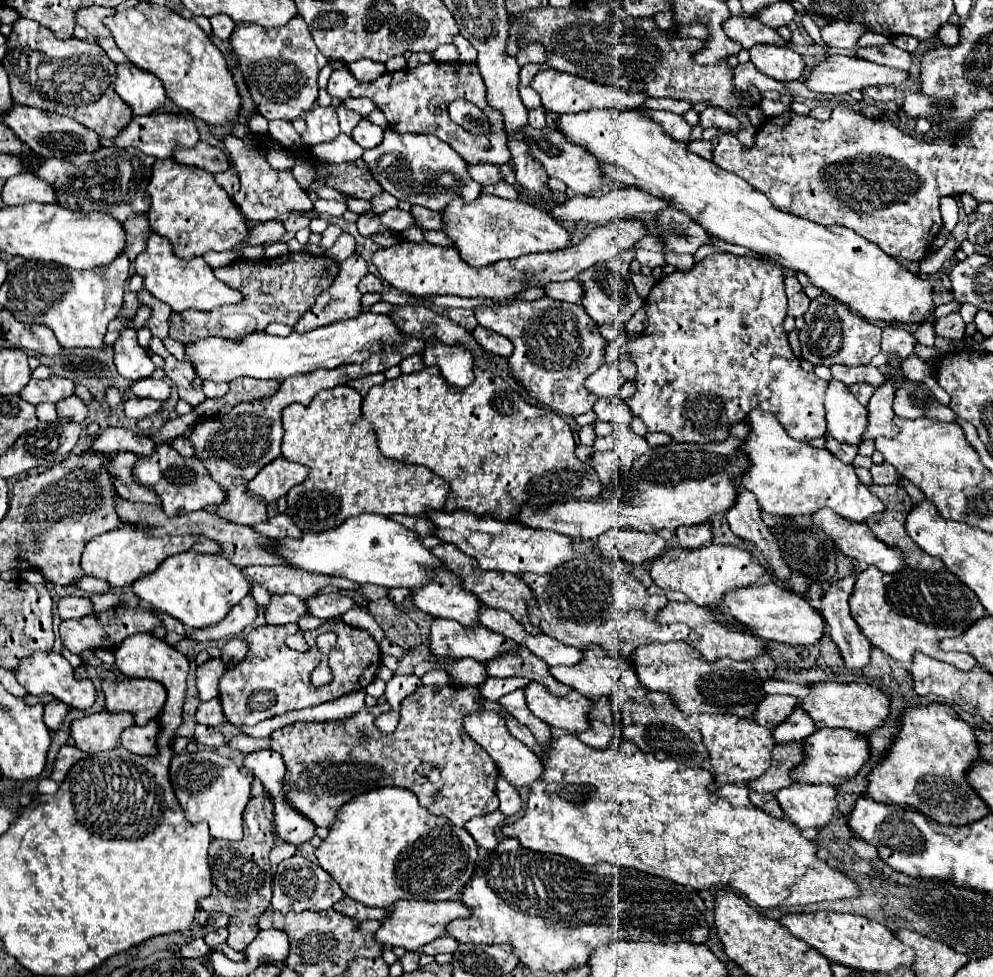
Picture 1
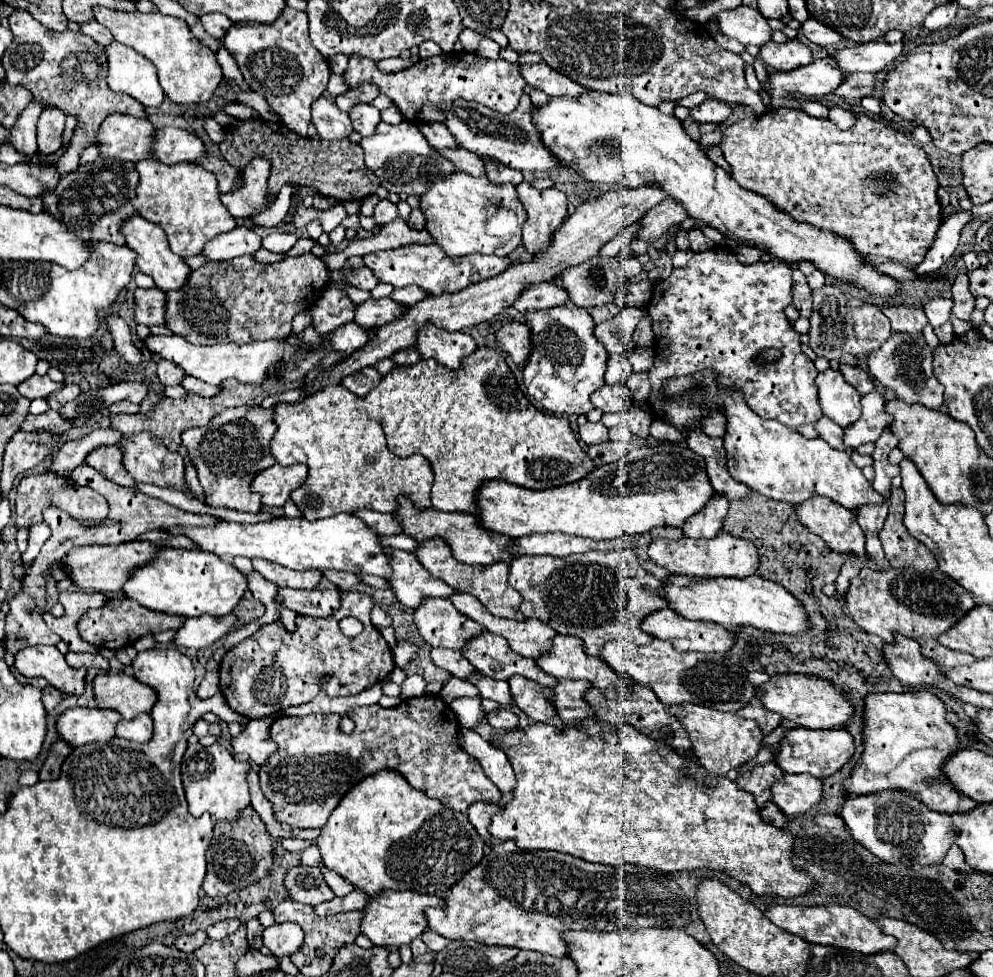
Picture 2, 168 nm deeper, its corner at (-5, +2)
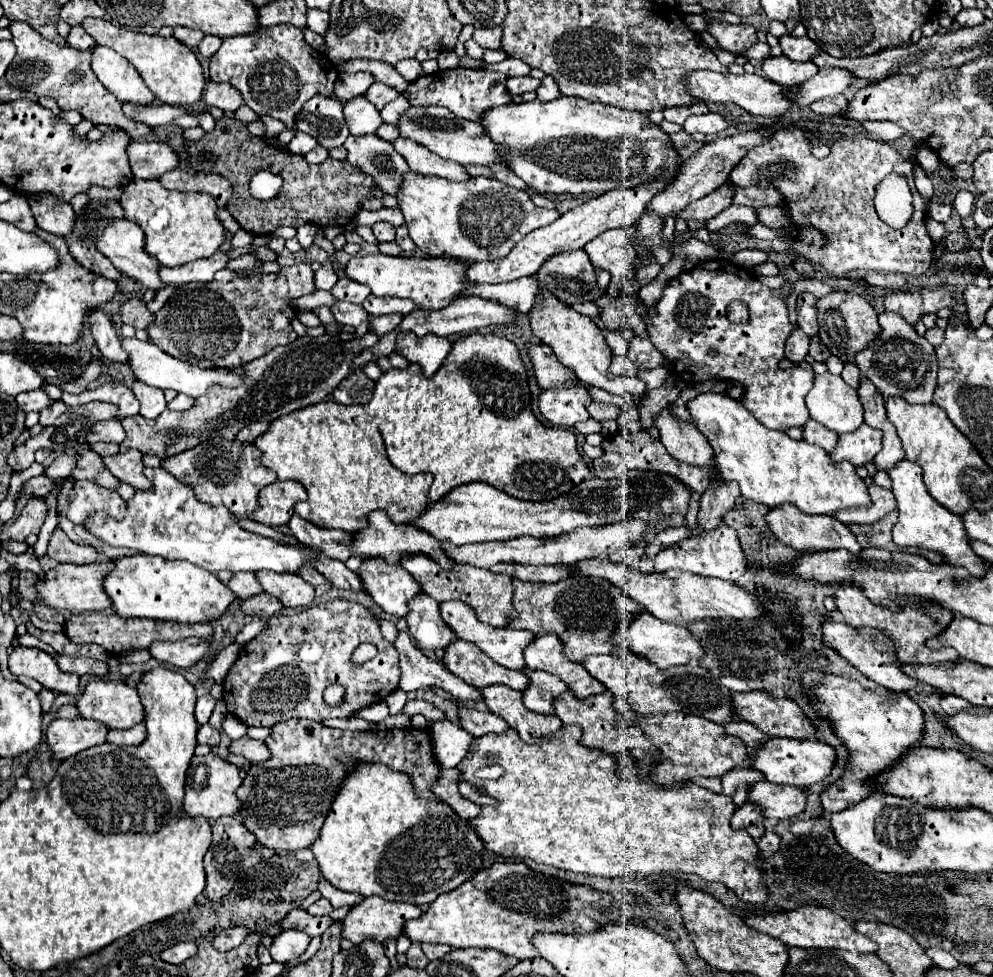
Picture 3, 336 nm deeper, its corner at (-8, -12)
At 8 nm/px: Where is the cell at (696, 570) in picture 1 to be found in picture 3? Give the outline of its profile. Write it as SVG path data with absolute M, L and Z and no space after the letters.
M722 524L720 528L716 528L712 532L700 532L694 538L688 538L688 540L682 540L678 544L672 544L672 546L664 548L654 558L654 568L656 568L656 572L664 572L666 568L680 568L680 570L686 570L686 572L692 572L692 574L714 576L714 578L734 582L742 574L746 574L748 562L746 562L744 550L740 548L736 532L732 532L732 528Z

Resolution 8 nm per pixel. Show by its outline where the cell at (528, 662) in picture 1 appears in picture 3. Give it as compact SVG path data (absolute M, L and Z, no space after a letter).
M458 640L446 648L444 656L446 668L476 688L486 688L492 684L506 684L514 690L524 692L530 686L530 678L520 670L508 670L496 664L492 658L484 656L480 648Z

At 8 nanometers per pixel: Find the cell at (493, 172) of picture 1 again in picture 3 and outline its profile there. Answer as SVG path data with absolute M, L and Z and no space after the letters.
M398 138L394 142L396 152L400 152L406 162L410 164L412 172L424 174L424 176L440 176L440 178L452 178L456 182L466 182L470 178L470 174L466 172L464 166L452 164L440 156L436 156L434 152L430 152L428 148L420 146L418 142L410 140L410 138Z

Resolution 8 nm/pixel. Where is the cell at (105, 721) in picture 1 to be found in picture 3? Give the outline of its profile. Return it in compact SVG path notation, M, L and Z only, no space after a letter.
M82 716L72 720L54 720L48 726L48 744L54 752L56 760L66 760L70 756L76 756L78 752L100 746L106 742L108 728L96 720L86 720Z

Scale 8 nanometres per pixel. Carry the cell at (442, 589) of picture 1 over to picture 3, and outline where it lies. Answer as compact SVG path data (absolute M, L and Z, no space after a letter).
M368 558L360 568L358 576L364 582L364 590L374 602L392 616L406 616L408 602L422 594L422 588L408 572L400 566L390 566L380 558Z

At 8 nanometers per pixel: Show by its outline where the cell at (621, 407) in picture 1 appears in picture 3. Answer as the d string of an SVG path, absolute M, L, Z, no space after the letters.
M592 402L590 406L588 406L588 414L592 416L592 418L596 418L596 420L618 420L618 416L620 416L620 408L618 406L612 406L612 404L602 404L602 402Z

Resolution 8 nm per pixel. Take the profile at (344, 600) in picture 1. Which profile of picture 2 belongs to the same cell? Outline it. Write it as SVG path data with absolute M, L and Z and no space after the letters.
M279 588L277 602L305 616L329 616L339 608L339 590L295 590Z

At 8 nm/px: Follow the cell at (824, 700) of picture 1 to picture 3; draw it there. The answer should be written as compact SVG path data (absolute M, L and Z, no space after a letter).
M764 690L746 692L746 694L734 694L736 700L736 714L754 724L758 730L766 732L768 736L780 736L780 738L796 738L796 740L812 740L816 736L816 728L812 720L802 712L802 708L786 698L786 696L772 696Z

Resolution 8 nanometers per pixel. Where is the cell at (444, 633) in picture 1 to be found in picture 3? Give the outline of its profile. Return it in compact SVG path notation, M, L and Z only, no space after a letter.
M422 594L408 602L408 628L418 648L422 650L446 650L452 642L458 640L456 632L444 624L440 616L440 604L432 596Z

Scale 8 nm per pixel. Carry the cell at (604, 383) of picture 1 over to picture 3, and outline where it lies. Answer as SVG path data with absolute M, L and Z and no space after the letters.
M614 356L610 364L610 372L614 376L638 376L638 368L630 362L628 356Z

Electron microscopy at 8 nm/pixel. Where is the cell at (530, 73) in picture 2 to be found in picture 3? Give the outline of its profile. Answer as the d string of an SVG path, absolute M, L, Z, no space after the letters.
M518 76L518 78L508 78L508 92L512 92L512 96L520 96L524 92L530 90L538 90L540 80L532 78L532 76Z

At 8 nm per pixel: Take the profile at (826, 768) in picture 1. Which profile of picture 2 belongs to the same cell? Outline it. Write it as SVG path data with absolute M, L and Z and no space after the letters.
M791 728L785 732L783 740L775 750L775 764L787 774L811 774L815 778L827 778L835 774L853 754L853 738L845 728L833 730L805 730L805 728Z

